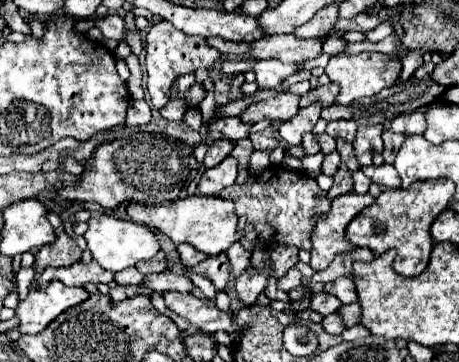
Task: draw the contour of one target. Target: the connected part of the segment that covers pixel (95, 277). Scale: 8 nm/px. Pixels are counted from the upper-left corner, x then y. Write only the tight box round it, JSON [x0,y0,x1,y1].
[37,262,113,288]

